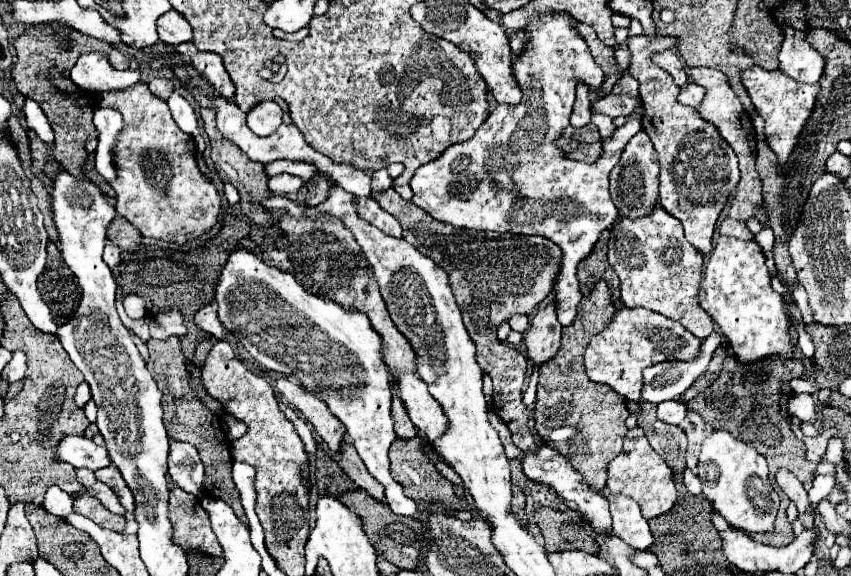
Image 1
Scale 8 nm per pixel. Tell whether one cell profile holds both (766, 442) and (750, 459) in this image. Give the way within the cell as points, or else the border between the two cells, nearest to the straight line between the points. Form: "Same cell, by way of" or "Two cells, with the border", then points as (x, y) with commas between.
Two cells, with the border (714, 430), (728, 431), (738, 440), (746, 441), (754, 446), (765, 457), (768, 463), (769, 481), (780, 497), (779, 506)

